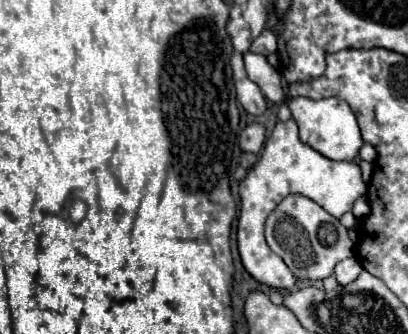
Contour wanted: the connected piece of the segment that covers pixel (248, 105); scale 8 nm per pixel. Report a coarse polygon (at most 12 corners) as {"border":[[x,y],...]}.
{"border":[[232,57],[236,95],[250,115],[266,111],[266,97],[248,79],[242,57]]}

